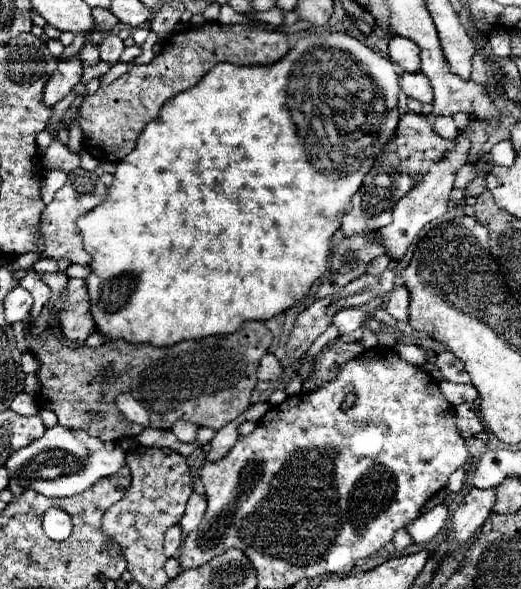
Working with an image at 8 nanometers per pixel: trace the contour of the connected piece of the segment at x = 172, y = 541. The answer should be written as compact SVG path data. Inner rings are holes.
M171 526L165 532L165 556L175 558L181 550L181 542L183 542L183 532L179 532L179 526Z

